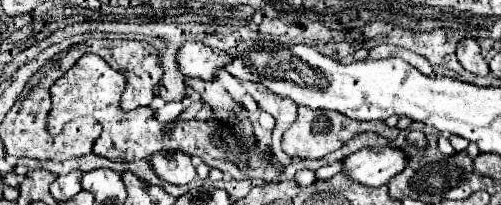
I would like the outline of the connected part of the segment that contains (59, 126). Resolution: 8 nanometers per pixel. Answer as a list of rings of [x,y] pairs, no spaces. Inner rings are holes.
[[[82,56],[62,78],[58,78],[50,88],[52,108],[47,117],[48,132],[58,136],[64,130],[64,124],[72,116],[92,114],[102,124],[102,134],[94,144],[94,154],[106,156],[110,160],[142,160],[154,152],[162,150],[180,150],[190,156],[200,156],[210,168],[218,168],[224,174],[230,174],[234,180],[262,180],[264,184],[274,180],[290,180],[298,170],[318,170],[322,168],[322,160],[302,160],[292,158],[288,166],[278,170],[272,164],[272,158],[266,148],[258,142],[254,148],[246,148],[238,138],[232,136],[232,130],[216,120],[178,120],[178,122],[160,122],[154,118],[154,110],[150,106],[142,106],[130,112],[124,112],[120,106],[120,95],[126,86],[126,76],[114,70],[100,56]],[[240,154],[248,156],[248,164],[240,162]]]

